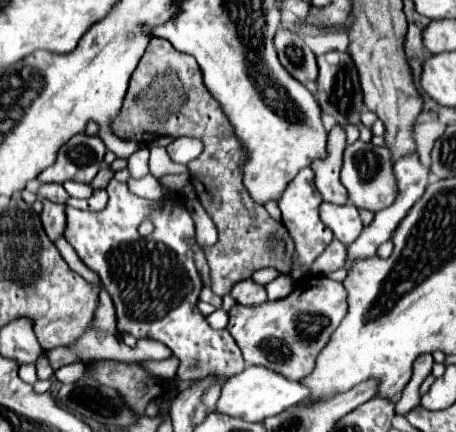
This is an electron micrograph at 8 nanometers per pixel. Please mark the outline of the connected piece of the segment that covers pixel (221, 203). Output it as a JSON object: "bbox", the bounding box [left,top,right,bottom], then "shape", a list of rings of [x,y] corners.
{"bbox":[111,38,295,294],"shape":[[[151,38],[131,76],[123,108],[111,122],[111,130],[123,140],[135,140],[143,146],[161,136],[193,136],[203,142],[201,162],[191,162],[189,170],[195,192],[219,230],[217,246],[205,250],[211,266],[211,290],[215,294],[229,294],[235,282],[251,278],[251,274],[261,268],[275,268],[279,274],[291,274],[295,268],[293,238],[283,222],[269,218],[267,210],[245,192],[245,184],[241,182],[245,148],[235,136],[219,102],[205,88],[201,70],[189,54],[177,52],[171,42],[163,38]]]}

